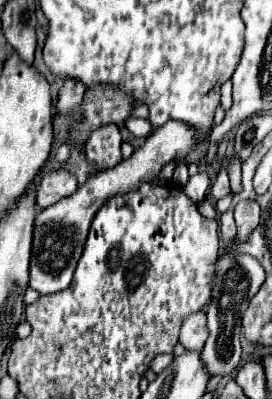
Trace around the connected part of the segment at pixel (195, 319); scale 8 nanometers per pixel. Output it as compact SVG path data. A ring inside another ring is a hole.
M197 311L191 313L189 317L185 317L183 325L181 325L181 335L179 341L185 349L191 351L201 351L207 339L207 327L205 327L205 311Z

